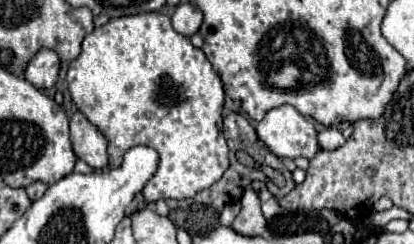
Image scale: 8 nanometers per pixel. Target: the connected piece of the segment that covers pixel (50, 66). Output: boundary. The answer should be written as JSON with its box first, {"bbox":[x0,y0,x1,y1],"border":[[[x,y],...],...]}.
{"bbox":[26,49,60,89],"border":[[[40,49],[26,65],[26,81],[36,89],[50,89],[56,83],[60,59],[52,49]]]}

